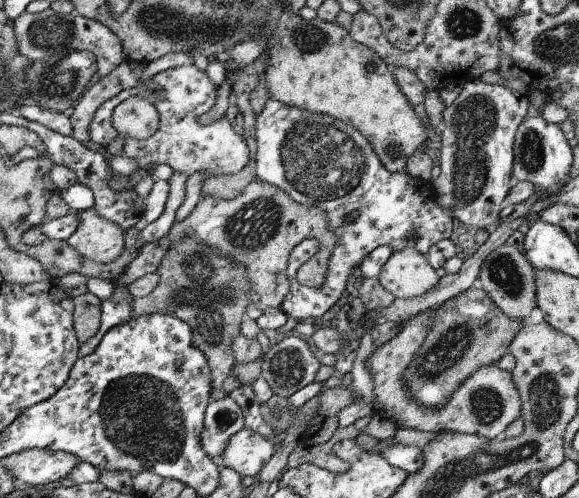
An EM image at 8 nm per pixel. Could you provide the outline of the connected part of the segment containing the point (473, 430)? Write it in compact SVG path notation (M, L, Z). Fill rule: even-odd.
M436 309L418 312L414 317L399 324L398 334L382 344L376 352L368 356L368 370L372 374L372 382L379 411L391 419L397 429L414 429L426 432L458 432L480 435L489 439L502 437L509 424L521 416L521 398L510 372L502 370L497 364L482 366L470 378L466 378L460 388L454 390L448 404L444 408L424 408L414 402L408 394L408 388L402 380L402 374L410 366L413 355L424 344L430 328L432 316Z

